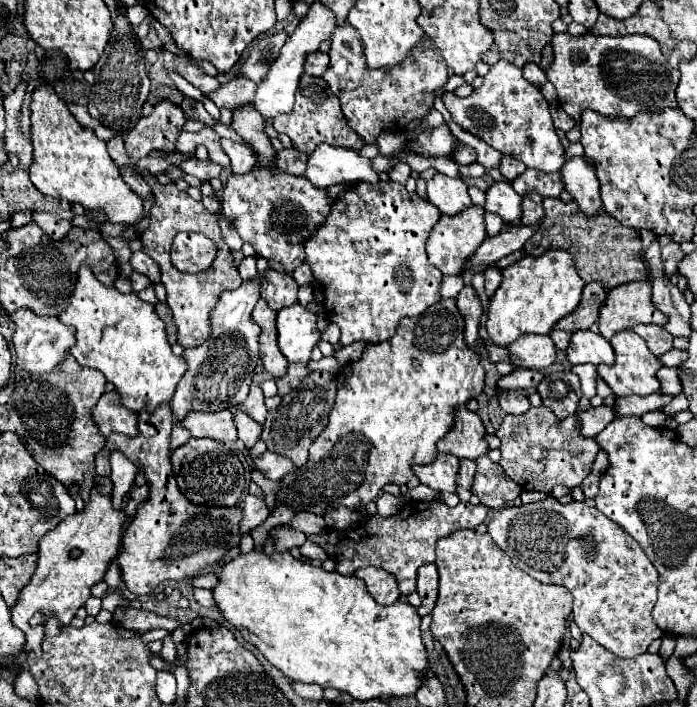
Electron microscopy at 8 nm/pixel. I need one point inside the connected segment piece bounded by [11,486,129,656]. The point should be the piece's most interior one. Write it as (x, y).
(60, 585)

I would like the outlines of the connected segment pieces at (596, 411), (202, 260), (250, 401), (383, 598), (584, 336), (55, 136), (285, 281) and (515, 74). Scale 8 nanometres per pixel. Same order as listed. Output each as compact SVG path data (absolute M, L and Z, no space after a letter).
M599 406L599 408L589 408L581 414L577 414L579 420L579 432L583 438L595 438L609 422L613 422L615 412L611 406Z
M179 232L171 246L171 260L181 272L203 272L215 260L215 244L195 232Z
M251 384L249 388L249 396L247 400L243 402L243 410L259 424L265 422L265 414L267 414L267 408L265 408L265 402L263 402L263 392L261 392L261 386L259 384Z
M367 566L367 568L359 568L355 572L355 576L361 578L367 584L369 594L381 606L393 604L401 596L399 590L397 590L397 580L389 572L383 572L383 570L375 568L375 566Z
M579 330L571 334L571 344L567 350L567 360L571 364L613 364L613 358L613 348L603 336L591 330Z
M41 84L31 100L31 140L33 162L29 178L37 190L47 196L79 202L89 212L103 210L109 222L137 224L143 218L143 200L121 180L119 168L107 154L107 144L101 142L91 128L81 126L69 112L67 104L57 98L51 84Z
M269 270L263 276L261 298L267 300L267 304L273 310L281 310L281 308L287 308L287 306L293 306L299 302L297 290L299 290L299 286L291 274L281 274L281 272Z
M499 60L489 68L483 78L483 84L473 90L467 98L457 98L451 92L443 94L443 104L449 110L455 124L473 136L481 138L491 148L501 154L515 156L527 168L535 168L541 172L557 172L565 164L565 148L555 132L549 104L541 96L541 90L529 84L521 70L513 64Z

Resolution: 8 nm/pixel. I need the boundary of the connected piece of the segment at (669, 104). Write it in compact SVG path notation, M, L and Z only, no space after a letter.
M643 34L595 38L585 36L555 36L553 62L547 68L547 80L555 86L561 108L575 120L575 128L567 132L569 142L581 138L581 114L593 110L611 118L633 118L637 112L657 114L665 108L677 108L675 88L679 70L667 68L667 60L659 52L659 44Z

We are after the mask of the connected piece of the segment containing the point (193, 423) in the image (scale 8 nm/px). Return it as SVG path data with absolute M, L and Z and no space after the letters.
M191 410L181 422L183 428L191 432L195 438L213 438L223 444L233 444L237 440L235 424L231 420L231 410L221 410L221 412L197 412Z

